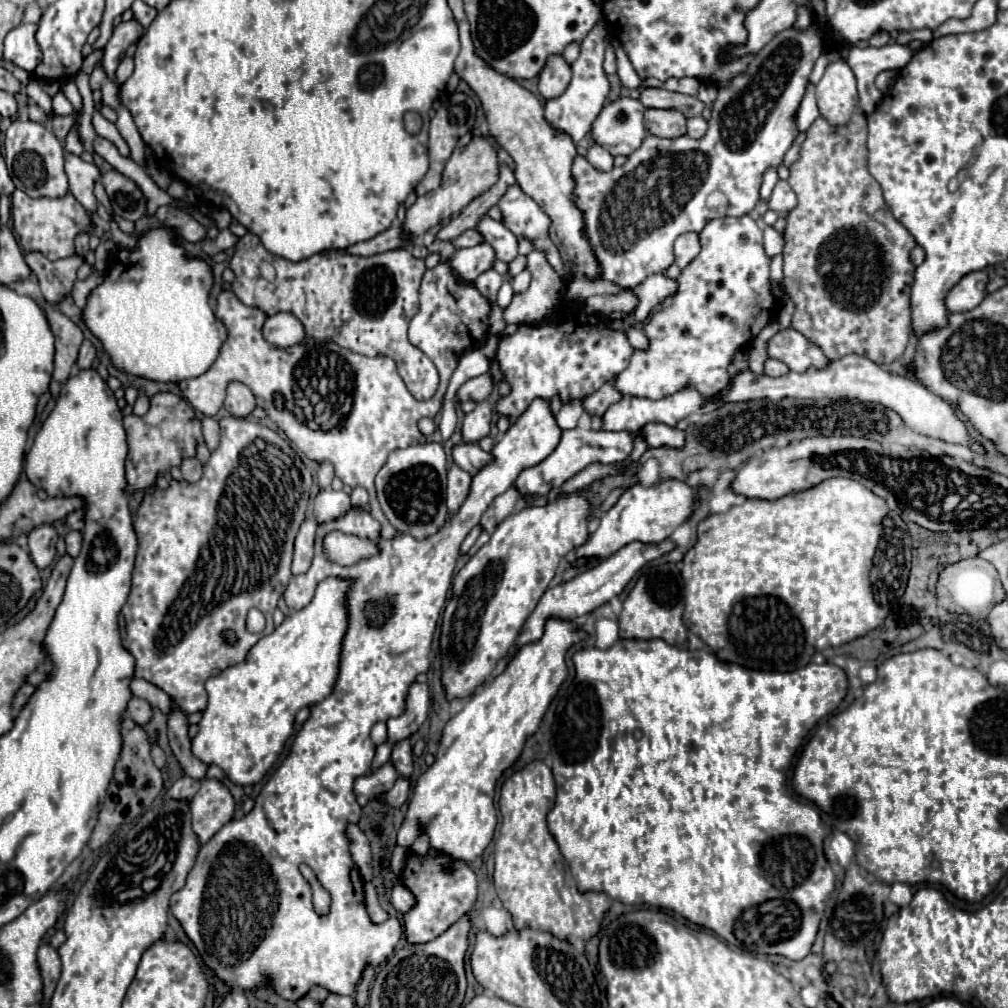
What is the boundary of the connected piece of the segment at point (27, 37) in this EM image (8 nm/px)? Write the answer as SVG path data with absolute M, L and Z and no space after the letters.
M18 25L4 39L4 61L18 65L20 69L34 73L38 63L42 61L42 53L34 39L36 25Z

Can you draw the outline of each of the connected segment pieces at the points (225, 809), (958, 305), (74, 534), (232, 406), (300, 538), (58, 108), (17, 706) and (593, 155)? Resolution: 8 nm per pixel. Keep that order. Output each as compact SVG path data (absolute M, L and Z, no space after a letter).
M206 779L190 801L190 813L192 831L198 835L198 843L204 845L224 823L232 819L234 799L220 781Z
M972 271L964 275L944 297L944 305L950 313L966 313L978 307L986 295L988 273L986 271Z
M70 531L68 535L66 535L66 553L70 555L70 557L76 557L78 553L80 553L80 543L82 543L82 533L80 531Z
M232 381L226 389L224 409L234 417L248 417L254 407L256 407L256 401L254 401L252 391L246 385Z
M306 517L300 525L300 531L296 535L294 543L294 563L292 563L292 573L304 573L310 567L312 555L314 555L314 535L318 529L318 521L314 517Z
M58 91L58 95L52 97L52 107L54 107L54 113L56 115L70 115L74 111L72 103Z
M30 683L22 685L22 689L18 689L18 693L16 693L16 697L14 697L14 705L12 705L12 713L14 713L14 715L18 715L18 713L24 709L24 705L28 703L28 699L32 697L34 691L36 691L36 687L30 685Z
M594 143L590 149L588 149L588 155L586 159L598 169L598 171L610 171L612 169L612 155L598 143Z

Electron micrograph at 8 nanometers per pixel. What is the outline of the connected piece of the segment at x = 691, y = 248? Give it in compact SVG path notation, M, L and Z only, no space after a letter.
M686 233L682 237L678 237L678 241L674 243L674 255L676 255L676 265L686 267L690 265L696 255L700 253L700 239L698 233Z

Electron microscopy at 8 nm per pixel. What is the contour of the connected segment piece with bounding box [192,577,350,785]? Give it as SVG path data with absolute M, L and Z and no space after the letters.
M326 579L318 583L314 599L300 611L288 615L274 633L262 637L238 665L224 669L206 681L208 707L198 723L200 731L192 739L192 753L206 765L218 765L234 785L256 785L280 757L286 739L294 731L294 715L298 709L324 701L334 687L338 675L340 647L346 633L346 591L350 583L344 579Z

